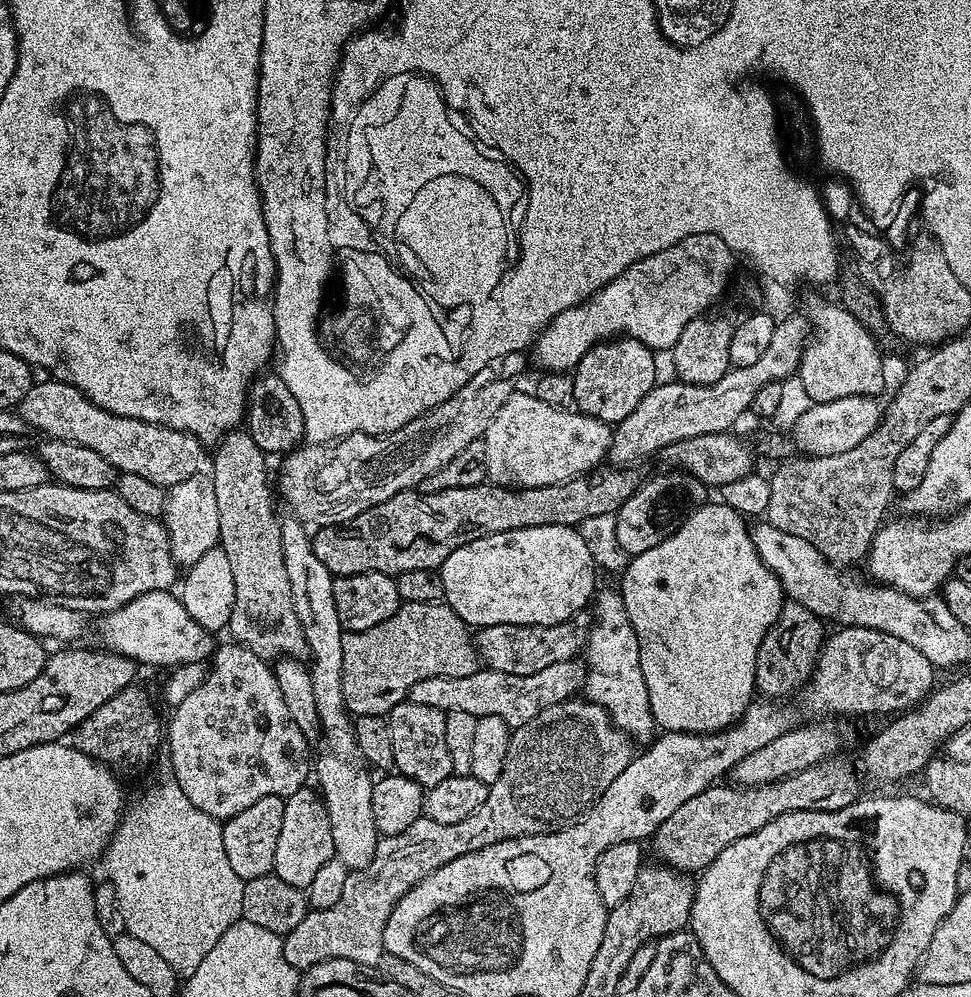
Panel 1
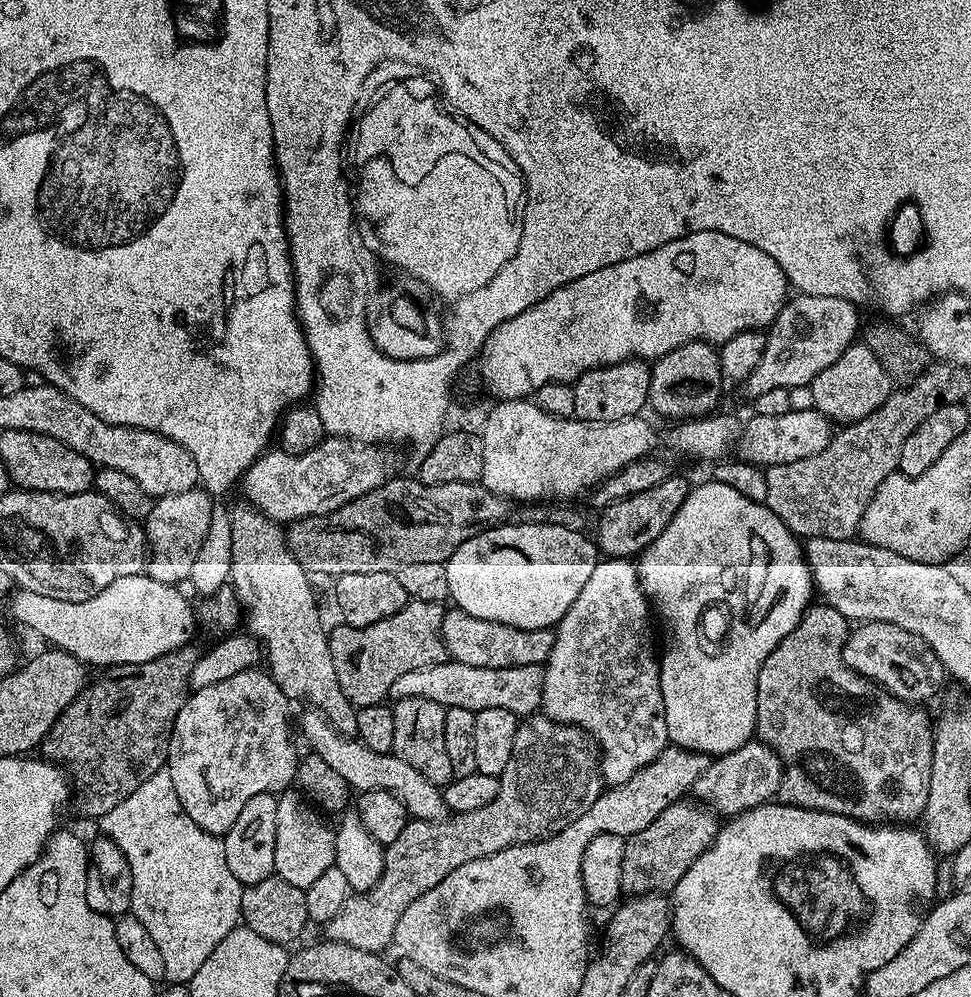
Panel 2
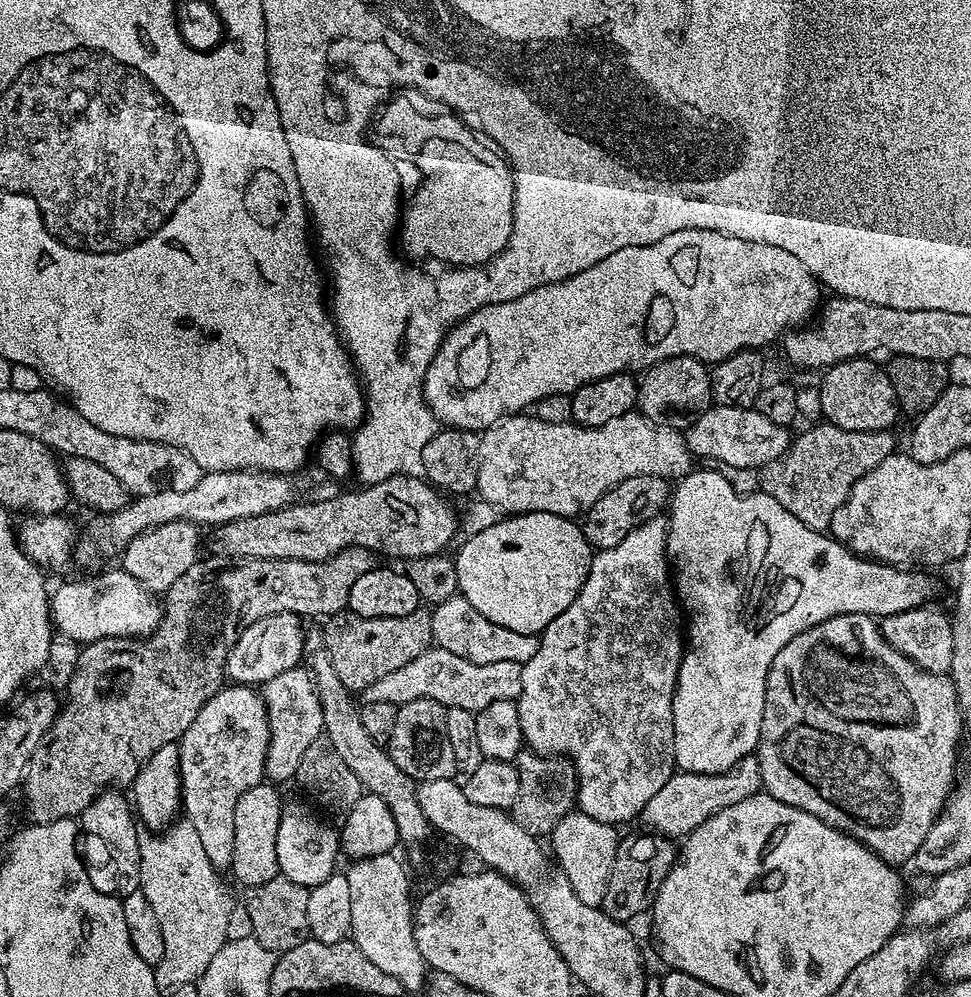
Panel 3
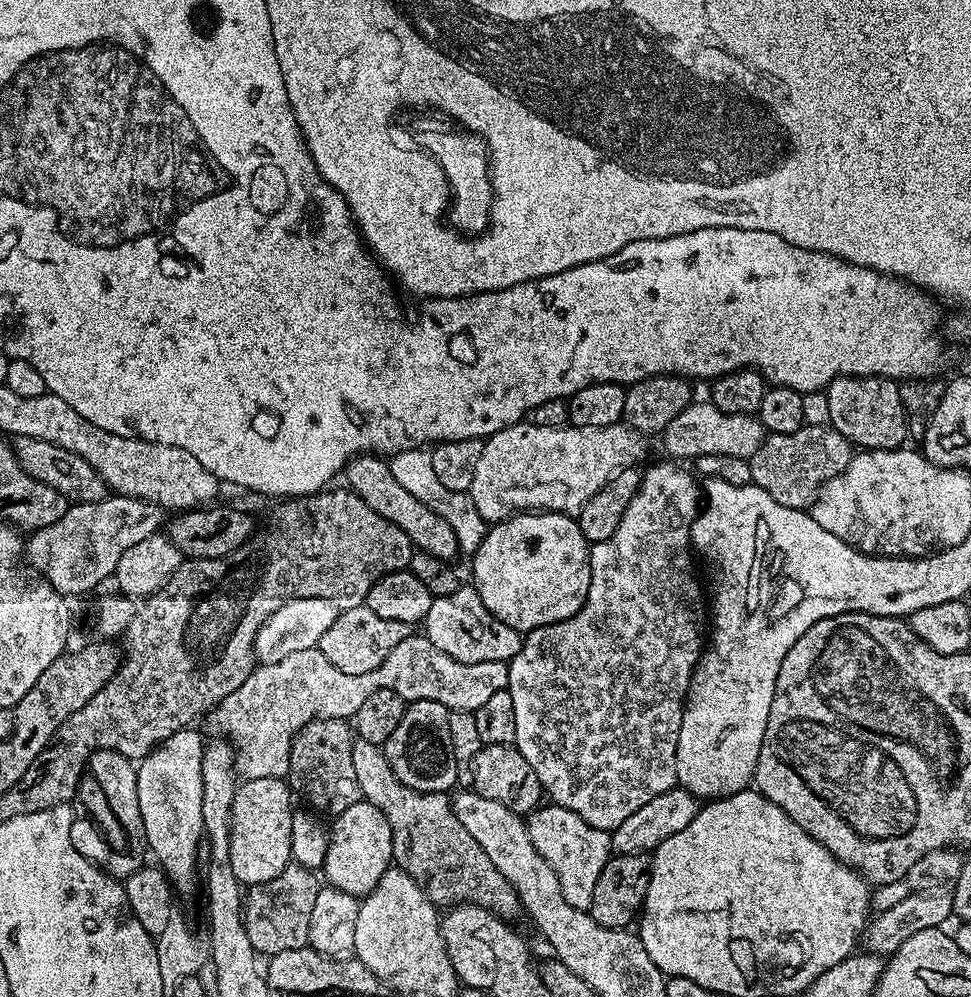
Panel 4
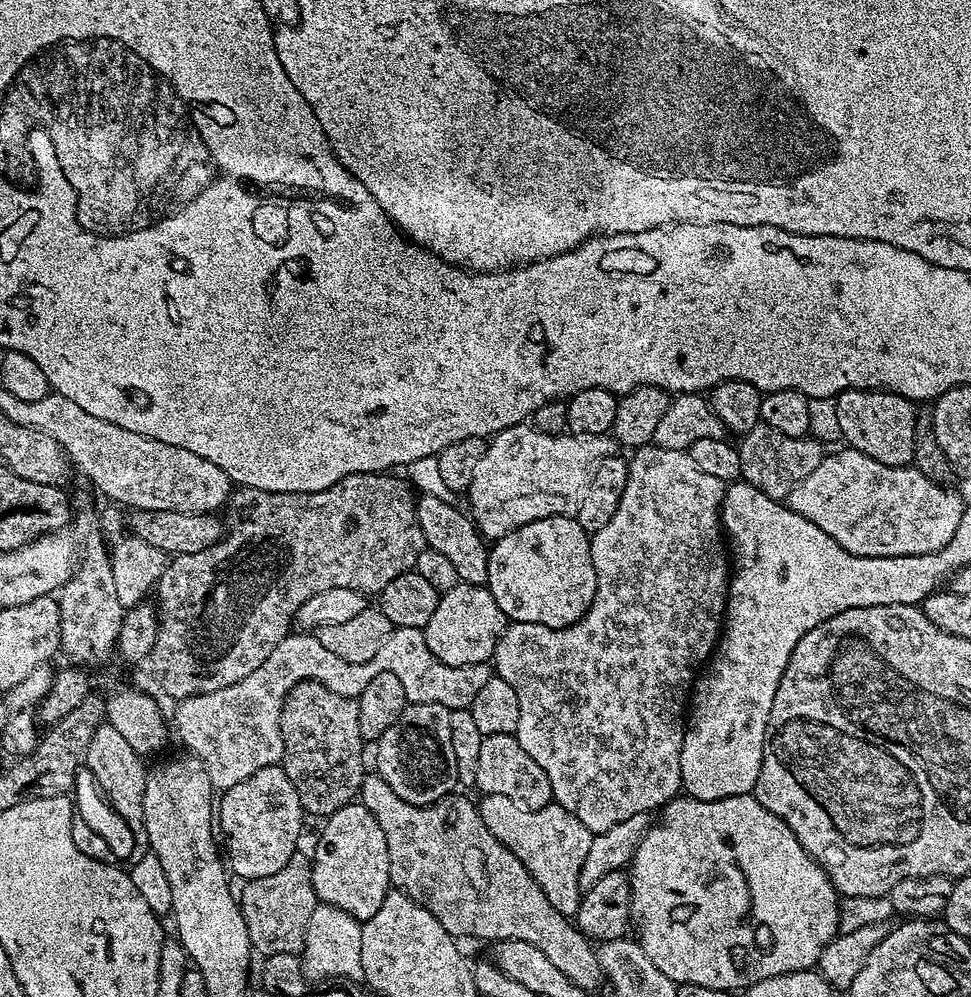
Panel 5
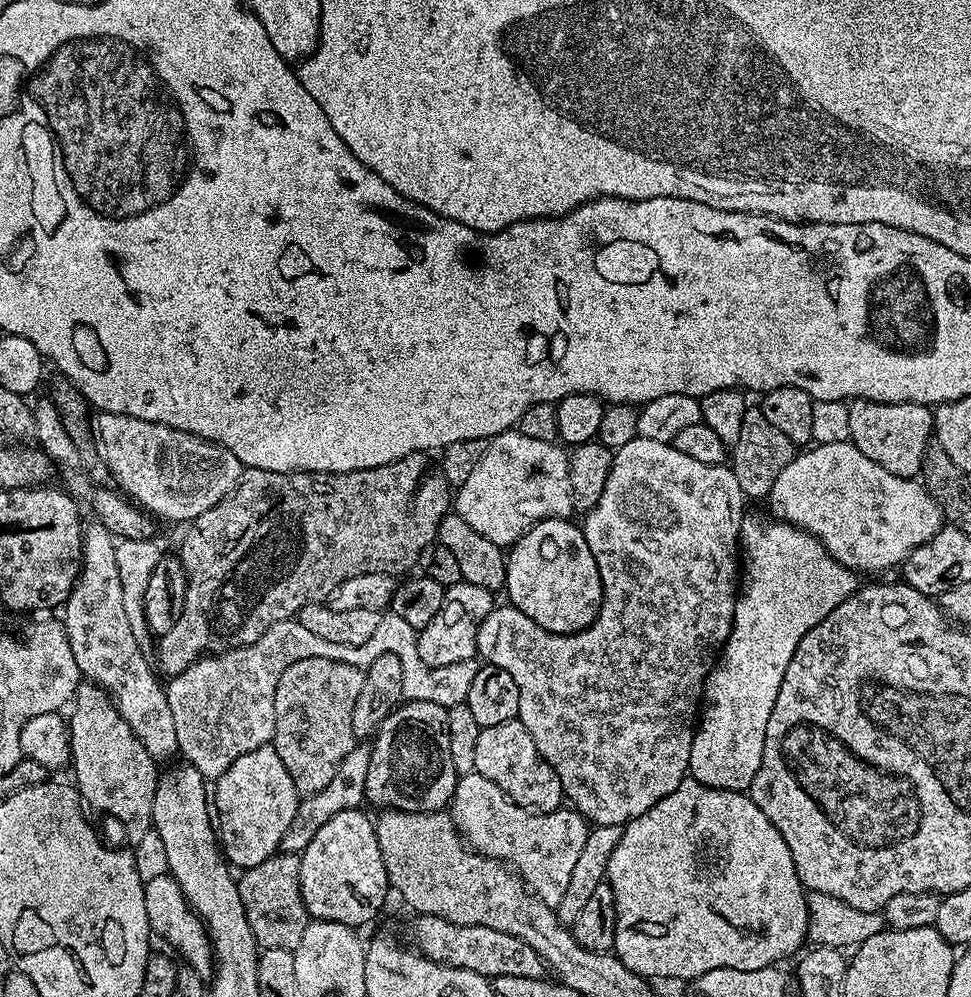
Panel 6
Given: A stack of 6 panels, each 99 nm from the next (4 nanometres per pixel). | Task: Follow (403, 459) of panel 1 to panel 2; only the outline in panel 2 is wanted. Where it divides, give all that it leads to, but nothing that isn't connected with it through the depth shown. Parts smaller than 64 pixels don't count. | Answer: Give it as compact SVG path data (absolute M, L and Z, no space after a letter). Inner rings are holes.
M325 438L314 450L306 450L306 454L290 454L283 450L272 451L265 451L256 457L256 461L244 471L242 485L244 484L243 499L257 508L263 516L269 516L277 522L325 516L346 506L351 500L370 494L370 490L378 490L397 475L396 456L392 453L395 451L382 444L357 444L356 441L347 438Z

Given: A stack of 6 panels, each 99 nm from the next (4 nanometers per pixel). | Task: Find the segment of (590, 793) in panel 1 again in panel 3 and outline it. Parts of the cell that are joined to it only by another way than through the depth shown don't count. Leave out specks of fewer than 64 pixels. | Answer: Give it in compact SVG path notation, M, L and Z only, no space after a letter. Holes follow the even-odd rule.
M531 750L521 751L514 763L518 770L518 796L514 798L510 815L533 836L547 837L562 817L577 807L576 768L563 756L540 756Z

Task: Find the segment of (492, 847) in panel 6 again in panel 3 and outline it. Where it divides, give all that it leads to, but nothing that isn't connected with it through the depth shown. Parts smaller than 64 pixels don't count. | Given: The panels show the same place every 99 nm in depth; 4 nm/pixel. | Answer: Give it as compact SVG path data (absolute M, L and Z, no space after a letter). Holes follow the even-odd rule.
M573 810L554 826L550 834L552 852L556 855L559 871L566 874L570 886L574 886L574 894L586 902L586 906L595 908L603 905L606 898L606 882L610 878L610 866L614 866L616 847L621 842L621 837L616 836L617 829L606 822L598 822L586 813Z

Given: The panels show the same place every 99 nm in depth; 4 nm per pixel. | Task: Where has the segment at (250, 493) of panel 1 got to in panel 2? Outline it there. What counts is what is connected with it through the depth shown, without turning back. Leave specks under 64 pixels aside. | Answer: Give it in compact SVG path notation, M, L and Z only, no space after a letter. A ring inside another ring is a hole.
M247 502L233 507L231 515L233 562L230 582L236 599L247 613L247 631L266 653L272 679L282 689L297 688L308 699L307 703L320 709L339 732L355 733L357 708L346 694L342 694L342 686L338 686L334 658L330 658L328 632L320 621L320 608L308 585L309 573L292 557L285 529Z

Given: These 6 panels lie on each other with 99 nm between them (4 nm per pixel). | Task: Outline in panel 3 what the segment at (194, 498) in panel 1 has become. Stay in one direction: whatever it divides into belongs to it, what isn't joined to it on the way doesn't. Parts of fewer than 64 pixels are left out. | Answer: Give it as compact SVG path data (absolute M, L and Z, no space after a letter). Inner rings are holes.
M187 520L178 522L166 522L166 526L152 528L149 532L143 532L138 538L134 538L124 547L122 553L122 569L131 578L136 578L138 582L153 594L163 594L167 592L190 566L198 563L196 556L202 552L202 536L198 533L197 525L188 523Z

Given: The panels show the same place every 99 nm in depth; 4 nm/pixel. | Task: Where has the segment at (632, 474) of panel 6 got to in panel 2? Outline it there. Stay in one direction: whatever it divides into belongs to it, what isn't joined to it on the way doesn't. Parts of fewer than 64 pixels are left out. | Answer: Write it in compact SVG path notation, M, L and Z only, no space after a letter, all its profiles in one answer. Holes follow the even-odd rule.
M628 558L601 559L594 566L594 574L590 574L586 586L582 586L582 594L574 598L574 606L570 606L555 625L554 646L547 664L543 665L544 685L540 699L543 715L557 724L581 728L592 737L600 757L600 774L608 786L625 784L634 778L670 744L662 706L658 640L652 637L652 620L650 601L640 585L637 565Z

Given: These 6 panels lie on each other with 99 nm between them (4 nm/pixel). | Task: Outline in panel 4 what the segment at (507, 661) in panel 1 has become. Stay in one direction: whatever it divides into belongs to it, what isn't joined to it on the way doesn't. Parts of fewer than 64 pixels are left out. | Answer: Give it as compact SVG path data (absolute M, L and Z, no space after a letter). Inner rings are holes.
M461 586L454 594L435 597L422 621L422 632L438 650L442 650L442 654L450 654L450 658L458 662L507 662L518 654L522 643L521 633L494 618L472 586Z

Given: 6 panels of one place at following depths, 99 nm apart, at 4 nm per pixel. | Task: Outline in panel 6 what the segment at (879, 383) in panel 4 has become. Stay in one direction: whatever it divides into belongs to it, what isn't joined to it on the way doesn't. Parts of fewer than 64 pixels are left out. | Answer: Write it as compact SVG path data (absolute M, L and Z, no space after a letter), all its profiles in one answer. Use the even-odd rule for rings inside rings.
M853 400L850 410L851 444L870 462L878 462L890 474L916 478L924 467L924 455L934 440L934 412L926 404L883 404L873 400Z

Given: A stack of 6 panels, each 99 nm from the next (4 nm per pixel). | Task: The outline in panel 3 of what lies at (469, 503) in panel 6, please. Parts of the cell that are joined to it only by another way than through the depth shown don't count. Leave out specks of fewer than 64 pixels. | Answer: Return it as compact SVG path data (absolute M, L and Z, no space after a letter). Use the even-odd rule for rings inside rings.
M638 410L622 414L622 418L613 418L606 422L606 426L597 428L581 428L575 422L553 426L550 422L542 422L534 414L509 414L493 428L485 428L480 436L476 492L479 499L498 506L504 514L549 512L576 518L594 506L602 494L614 490L618 482L626 482L626 478L657 476L675 482L693 468L694 457L684 441L684 432L670 426L658 426Z

